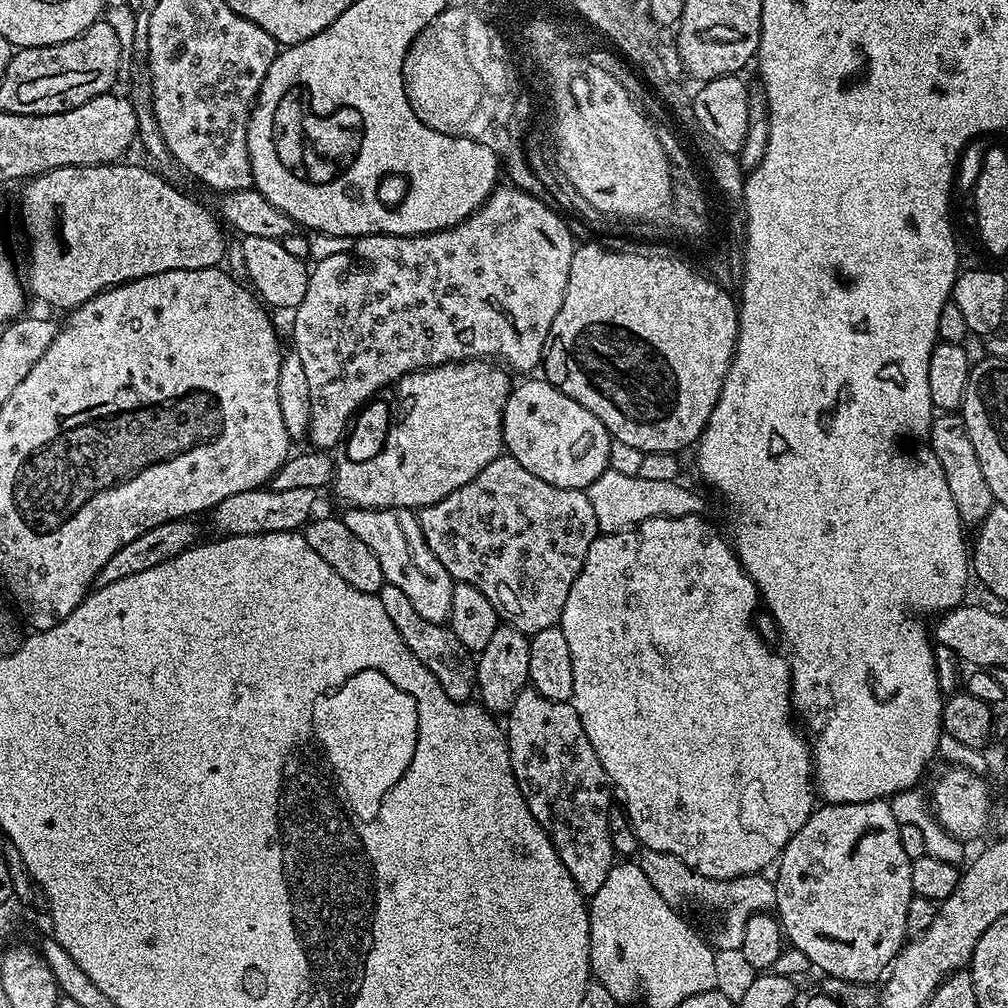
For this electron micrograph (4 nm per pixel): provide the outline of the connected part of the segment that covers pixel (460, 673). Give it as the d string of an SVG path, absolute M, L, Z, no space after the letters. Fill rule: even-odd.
M386 582L380 587L378 595L390 622L394 622L398 634L402 634L402 642L406 642L406 646L414 654L414 658L418 658L418 662L422 662L422 666L426 666L426 670L430 670L430 674L434 674L434 678L438 678L438 686L442 686L442 690L446 690L446 694L451 700L471 701L476 692L477 657L474 653L466 646L462 646L462 642L458 642L451 627L426 622L426 618L422 618L422 614L418 614L418 610L414 610L410 598L406 598L406 594L402 594L402 590L398 590L398 586Z

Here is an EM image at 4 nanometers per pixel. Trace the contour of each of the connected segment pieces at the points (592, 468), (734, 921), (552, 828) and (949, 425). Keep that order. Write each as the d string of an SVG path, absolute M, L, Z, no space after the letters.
M543 378L517 383L509 392L502 434L507 455L522 462L542 482L550 482L550 486L586 490L610 468L608 459L612 456L614 441L606 426L586 406L578 406L574 398L566 398L562 390Z
M649 848L641 849L636 863L642 872L646 875L646 878L650 881L650 886L653 886L654 890L658 891L662 898L666 902L675 908L682 907L682 904L700 904L720 915L722 915L721 928L718 928L714 932L714 938L712 937L713 945L719 950L732 950L732 952L739 951L742 946L743 935L746 934L746 922L758 912L770 912L775 909L777 902L777 890L775 881L767 875L756 873L754 875L739 876L736 879L706 879L704 875L700 875L693 871L692 868L686 866L680 858L677 858L670 854L662 854L661 851L650 850Z
M525 686L506 713L506 735L510 766L530 814L534 814L534 818L548 833L558 858L562 858L562 866L570 870L570 878L574 878L578 890L591 898L602 887L602 882L606 882L606 874L610 874L614 863L608 825L608 810L613 807L614 792L606 770L602 770L594 754L594 746L590 746L586 738L586 730L574 706L571 702L554 702L550 698L542 698L535 688Z
M956 412L937 415L932 421L932 433L928 435L928 443L938 458L938 466L942 466L942 474L946 474L946 486L950 486L950 498L954 498L961 524L979 526L994 507L994 501L990 486L986 483L986 474L982 474L982 462L978 462L974 442L970 442L963 415Z

